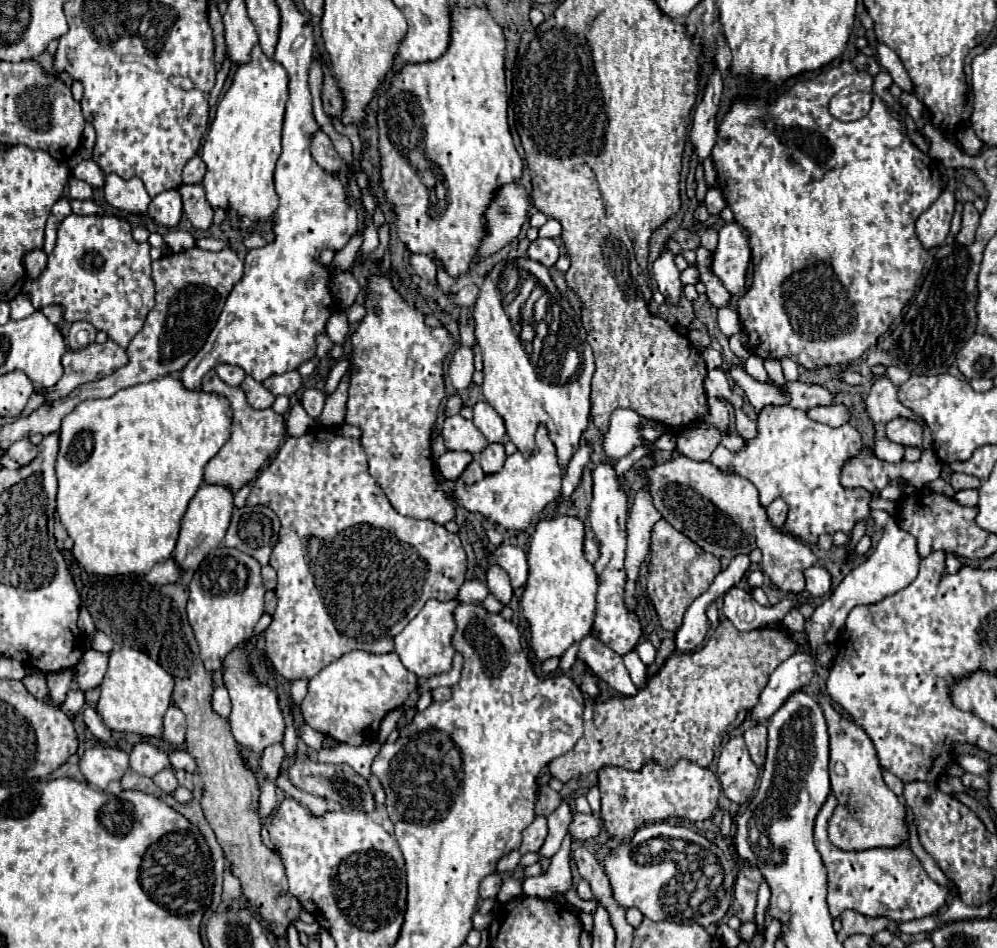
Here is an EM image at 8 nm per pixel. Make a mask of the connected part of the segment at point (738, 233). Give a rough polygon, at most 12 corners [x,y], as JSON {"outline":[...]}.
{"outline":[[737,222],[719,230],[711,272],[745,294],[749,240]]}

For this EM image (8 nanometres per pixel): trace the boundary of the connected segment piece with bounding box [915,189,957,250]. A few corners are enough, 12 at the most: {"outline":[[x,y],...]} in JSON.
{"outline":[[945,189],[919,216],[915,232],[927,250],[947,238],[954,195]]}

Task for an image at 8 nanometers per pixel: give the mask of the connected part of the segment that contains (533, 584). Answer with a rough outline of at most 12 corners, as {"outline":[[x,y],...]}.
{"outline":[[575,516],[531,534],[521,608],[543,662],[593,628],[597,574]]}

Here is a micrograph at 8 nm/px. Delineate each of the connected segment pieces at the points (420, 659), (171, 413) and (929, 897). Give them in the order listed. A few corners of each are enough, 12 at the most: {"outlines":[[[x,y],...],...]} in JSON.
{"outlines":[[[429,600],[395,636],[417,678],[451,668],[457,600]],[[177,376],[83,400],[57,514],[89,574],[171,558],[233,412]],[[815,820],[833,918],[855,910],[909,922],[933,916],[949,890],[907,844],[845,852]]]}

